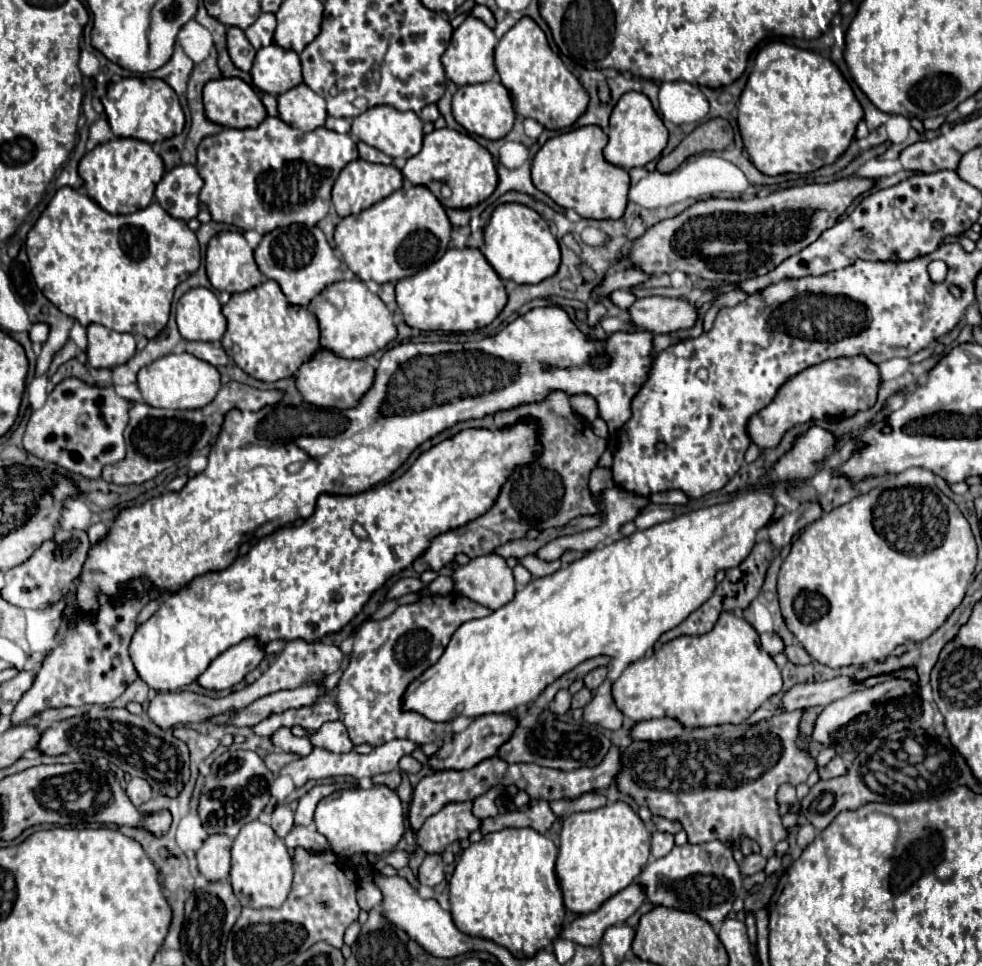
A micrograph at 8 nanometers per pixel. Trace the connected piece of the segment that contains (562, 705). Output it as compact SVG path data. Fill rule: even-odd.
M560 690L554 696L552 704L548 704L548 710L554 712L556 716L564 716L570 710L570 694L568 694L568 690Z

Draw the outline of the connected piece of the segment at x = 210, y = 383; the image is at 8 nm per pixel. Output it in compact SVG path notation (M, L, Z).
M188 352L168 354L138 372L138 388L144 402L152 404L154 408L194 410L194 408L204 408L216 398L220 390L220 374L212 364L198 360Z

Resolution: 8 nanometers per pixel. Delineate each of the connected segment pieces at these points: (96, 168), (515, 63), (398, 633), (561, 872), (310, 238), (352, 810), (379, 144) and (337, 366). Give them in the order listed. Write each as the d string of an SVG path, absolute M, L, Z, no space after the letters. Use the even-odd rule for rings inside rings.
M116 138L90 150L78 168L88 196L110 214L130 214L146 208L154 198L154 188L164 176L164 162L148 142Z
M522 18L496 46L496 70L518 110L540 122L548 130L570 128L588 108L588 94L578 78L564 66L548 46L546 34L532 18Z
M458 592L446 596L426 594L418 602L398 606L384 620L364 622L354 636L354 650L348 656L348 666L342 672L336 694L342 722L346 724L352 742L380 746L390 742L394 732L396 738L428 744L448 732L450 722L438 724L416 712L402 712L402 694L416 676L420 676L442 656L450 636L460 624L488 616L490 612L490 608L476 604Z
M614 802L598 810L568 816L560 832L560 852L556 862L556 876L564 892L566 908L574 914L594 912L640 876L648 856L650 832L626 802Z
M290 224L286 228L276 228L262 236L262 242L254 250L254 258L260 272L266 278L276 280L288 302L298 306L308 306L322 288L342 280L340 260L318 226Z
M386 786L370 790L338 790L320 800L314 816L318 832L328 840L330 850L338 856L352 858L354 854L384 854L392 852L404 836L404 810L398 794Z
M374 106L352 120L350 134L372 148L378 148L380 152L384 152L386 156L390 156L394 160L396 158L408 160L414 154L418 154L422 148L422 138L424 138L422 126L424 126L424 122L414 112L398 112L392 106Z
M320 348L308 362L300 366L296 386L300 394L304 396L304 400L314 406L346 410L346 408L354 408L362 400L364 392L372 388L374 376L376 372L366 360L346 360L346 358L332 354L326 348Z

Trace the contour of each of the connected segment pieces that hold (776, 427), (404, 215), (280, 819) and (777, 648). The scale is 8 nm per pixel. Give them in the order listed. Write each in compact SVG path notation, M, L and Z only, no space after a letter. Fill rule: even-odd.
M866 356L854 358L834 358L822 364L810 366L790 378L780 390L778 396L760 410L748 422L748 434L754 444L760 448L776 448L784 434L796 424L806 424L814 420L822 420L824 416L840 418L854 416L856 412L864 412L874 406L880 388L880 370Z
M412 186L408 190L396 190L388 198L376 202L374 206L370 206L368 210L360 212L356 216L342 218L340 224L336 226L334 242L336 242L336 250L340 252L346 266L356 276L360 276L364 282L374 280L378 284L386 284L386 282L396 284L398 280L414 276L416 272L424 270L434 260L440 260L442 254L448 250L450 230L452 230L450 220L446 216L444 206L438 202L438 198L424 186Z
M286 804L276 806L276 810L272 812L272 824L270 826L280 838L286 838L290 834L290 830L294 828L294 814L292 814L292 810Z
M762 634L760 636L760 644L762 644L762 650L766 652L766 654L770 654L770 656L776 656L778 652L782 652L784 650L784 644L782 644L782 640L780 640L780 636L778 634Z

